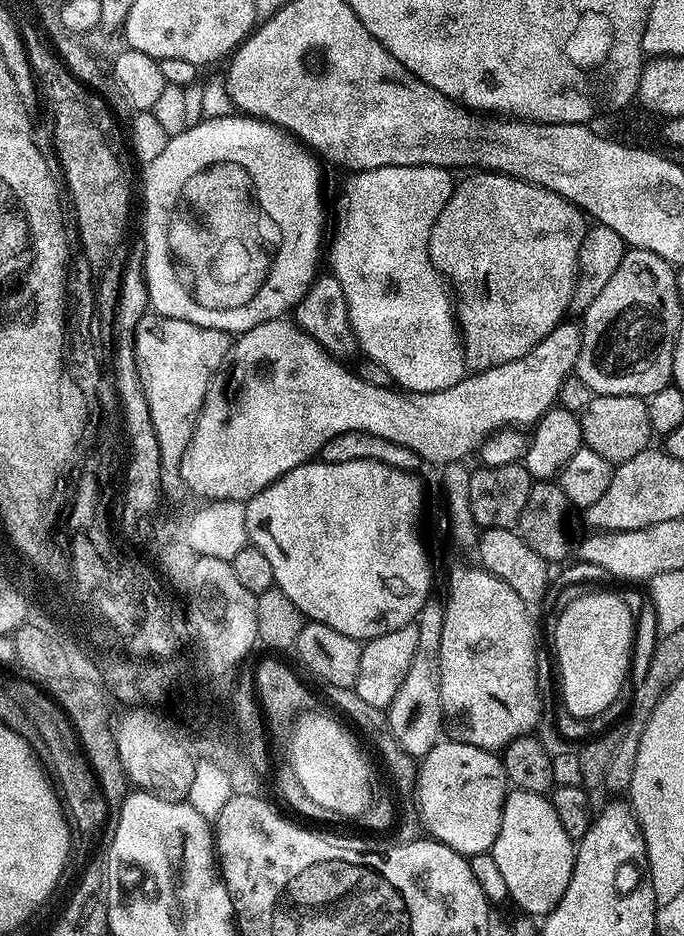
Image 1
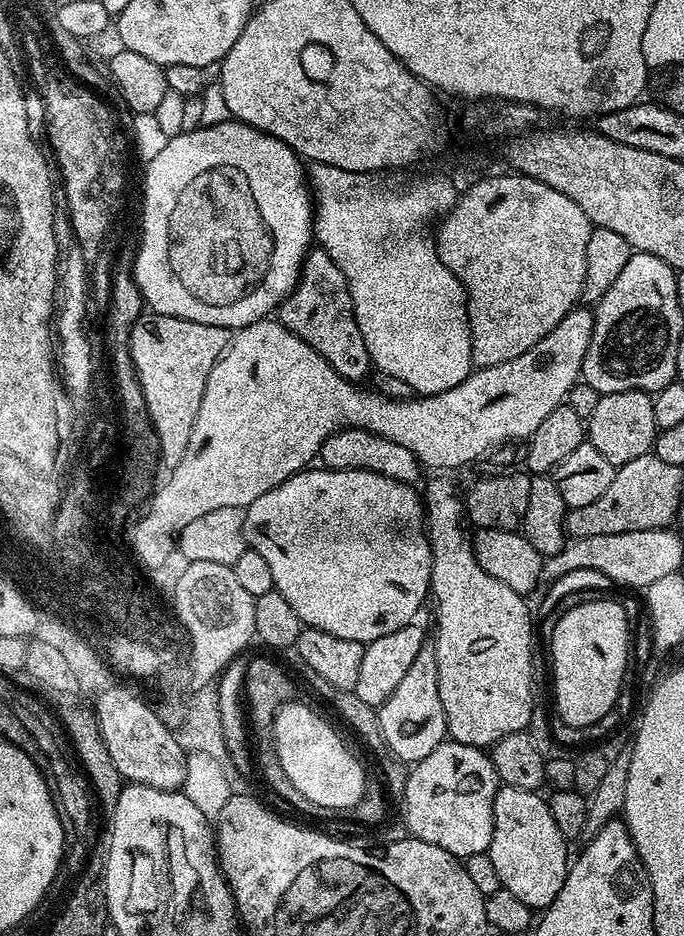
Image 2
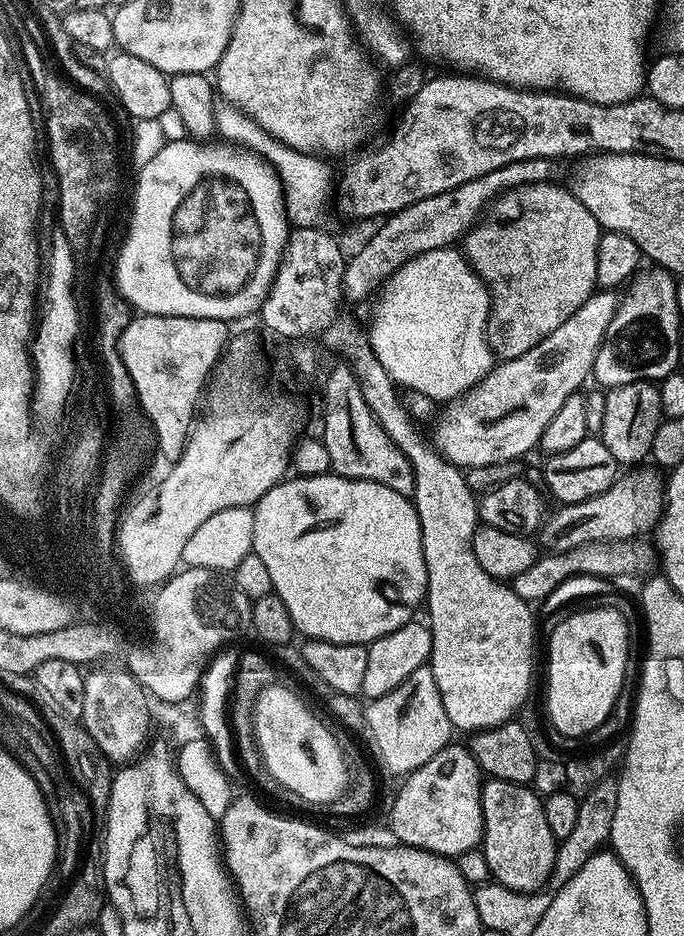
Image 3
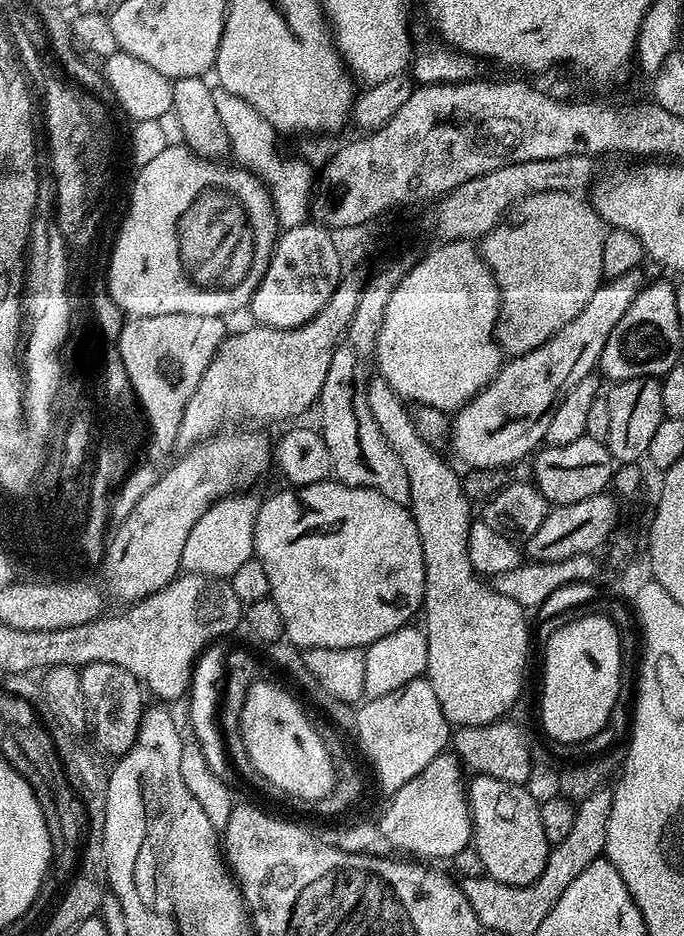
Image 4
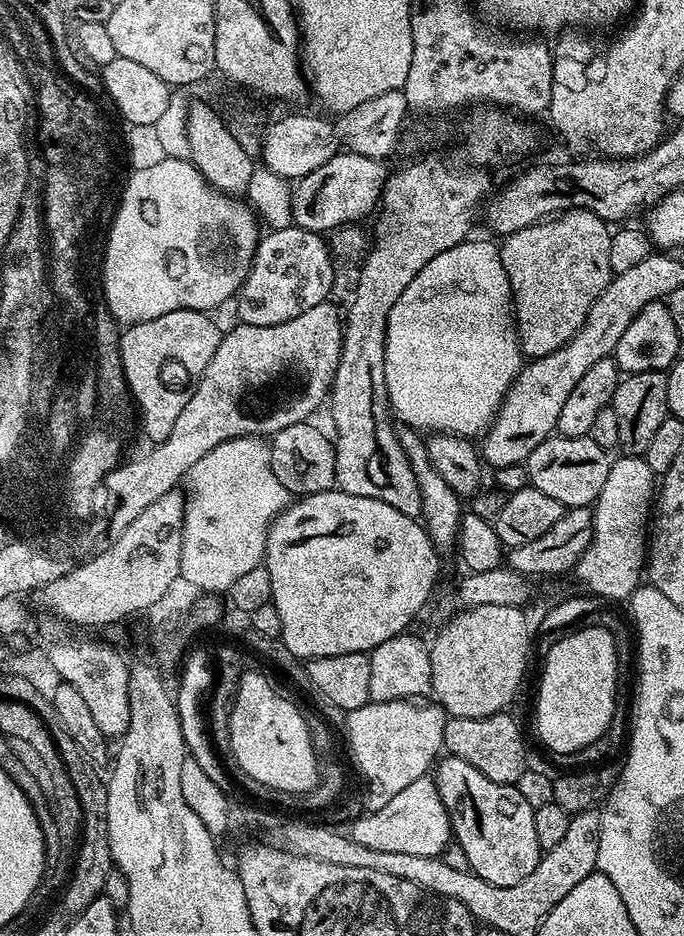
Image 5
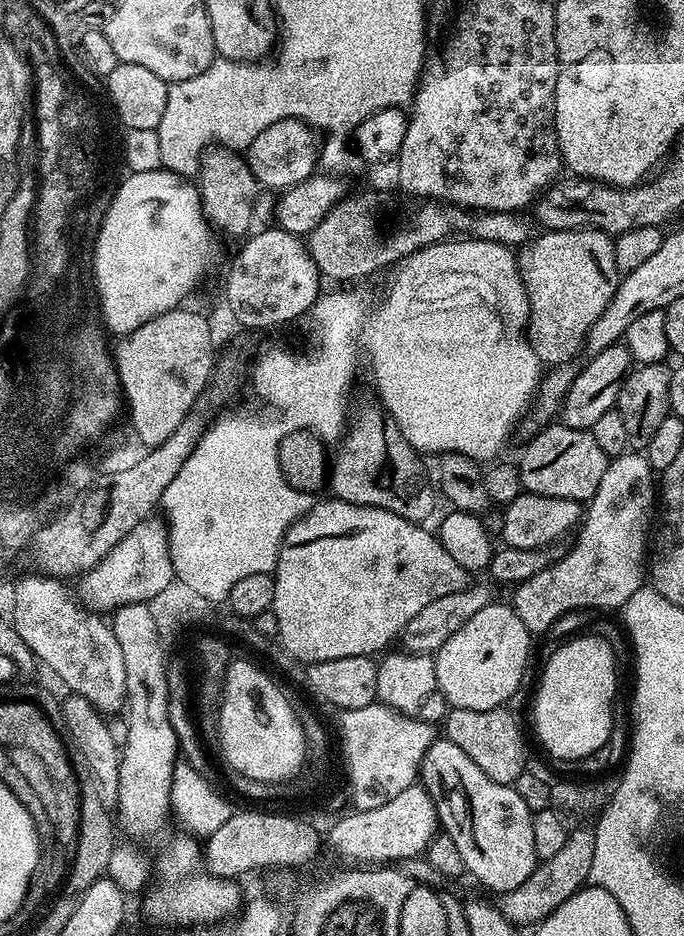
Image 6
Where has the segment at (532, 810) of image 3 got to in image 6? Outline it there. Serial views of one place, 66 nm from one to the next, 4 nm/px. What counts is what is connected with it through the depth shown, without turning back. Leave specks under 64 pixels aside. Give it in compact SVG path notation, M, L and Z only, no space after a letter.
M446 738L433 739L420 763L420 776L422 787L432 795L443 835L454 838L462 853L465 873L495 894L512 892L522 886L538 861L534 850L533 812L513 785L486 778L486 774Z

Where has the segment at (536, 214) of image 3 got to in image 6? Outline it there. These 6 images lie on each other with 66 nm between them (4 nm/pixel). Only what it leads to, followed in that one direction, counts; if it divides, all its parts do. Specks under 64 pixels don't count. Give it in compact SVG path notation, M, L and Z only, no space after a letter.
M597 228L544 230L519 249L516 264L520 268L520 277L526 286L526 294L528 295L528 341L530 341L532 348L538 354L541 365L559 366L562 364L572 364L575 361L575 356L580 351L582 353L585 351L589 330L594 326L594 322L598 322L598 318L602 318L602 310L606 310L606 306L610 306L610 298L614 298L614 294L618 290L622 279L622 274L618 270L618 262L614 262L614 246L612 245L612 241L613 237L611 235L601 232Z

